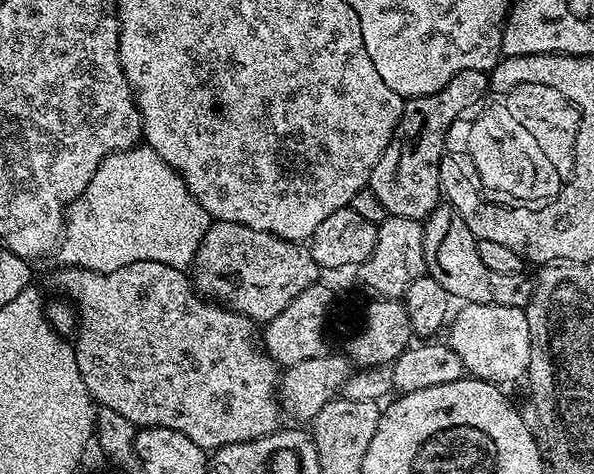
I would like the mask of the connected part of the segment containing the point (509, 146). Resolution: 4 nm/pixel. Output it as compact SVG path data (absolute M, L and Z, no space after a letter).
M512 91L506 96L496 96L496 101L468 127L467 153L471 156L470 168L480 186L535 185L536 202L546 203L556 197L571 178L571 166L575 159L577 117L571 102L558 95L552 96L552 101L531 102L527 93L530 92Z

